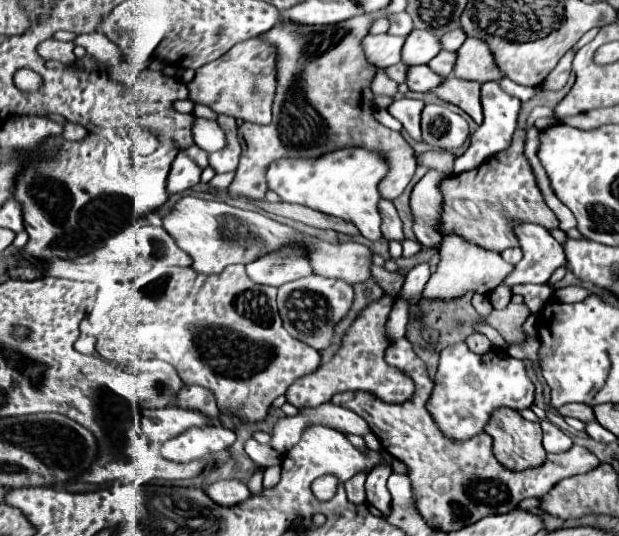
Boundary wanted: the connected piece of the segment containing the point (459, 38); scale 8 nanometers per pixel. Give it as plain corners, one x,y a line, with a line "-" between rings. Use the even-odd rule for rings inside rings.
458,28
458,30
452,30
452,32
446,32
442,38
440,38
440,44
444,50
458,50
466,40
466,34

